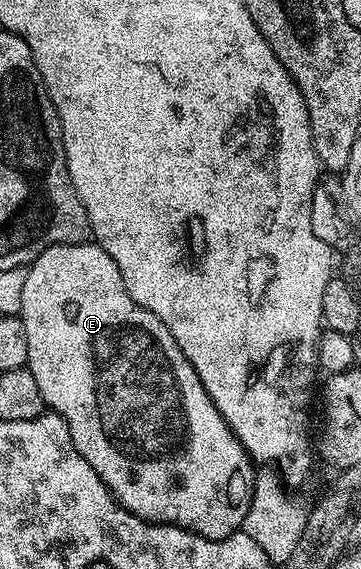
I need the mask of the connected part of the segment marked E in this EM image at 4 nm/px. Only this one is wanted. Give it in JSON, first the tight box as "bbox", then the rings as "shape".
{"bbox":[18,242,257,540],"shape":[[[95,242],[55,244],[42,250],[35,262],[27,265],[18,317],[24,323],[26,345],[29,347],[26,367],[30,374],[34,374],[34,382],[38,382],[38,390],[42,390],[45,405],[63,418],[78,454],[82,454],[82,458],[86,458],[86,462],[94,466],[94,474],[102,478],[104,485],[112,492],[112,497],[126,511],[143,520],[149,520],[152,524],[177,524],[180,528],[211,540],[221,540],[241,531],[255,490],[257,465],[214,406],[210,394],[206,394],[194,366],[190,366],[186,354],[182,354],[178,342],[174,342],[174,334],[170,334],[170,330],[166,330],[166,326],[158,318],[154,318],[150,310],[138,306],[138,302],[130,298],[122,282],[122,274],[118,274],[118,266],[114,266],[114,258],[110,258],[106,250],[102,250]]]}

